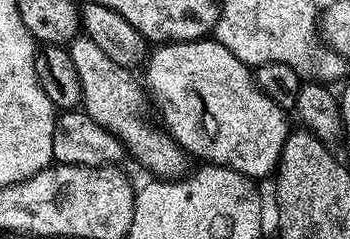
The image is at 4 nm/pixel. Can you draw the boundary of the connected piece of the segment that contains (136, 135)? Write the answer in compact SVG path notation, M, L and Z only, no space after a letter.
M85 34L71 41L69 51L73 66L77 66L77 74L81 78L82 111L91 115L93 122L112 132L123 143L126 155L132 156L141 167L148 168L152 177L169 181L186 177L189 172L188 153L166 127L158 128L151 124L147 117L149 96L144 85L135 81L136 73L125 66L117 66L117 62L113 62L113 58L109 58L109 54L105 54L105 50L99 49L97 42Z

